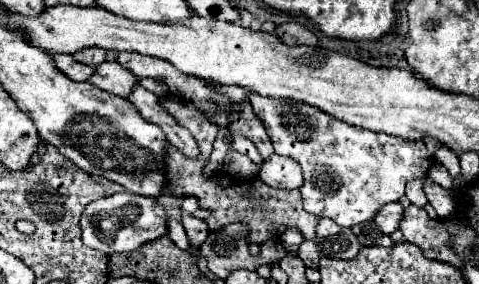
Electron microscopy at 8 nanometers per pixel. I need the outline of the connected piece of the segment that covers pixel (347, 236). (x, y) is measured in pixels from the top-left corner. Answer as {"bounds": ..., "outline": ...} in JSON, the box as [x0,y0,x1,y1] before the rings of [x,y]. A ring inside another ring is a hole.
{"bounds":[297,218,361,268],"outline":[[[321,218],[317,224],[315,240],[303,240],[297,254],[305,266],[317,268],[321,256],[351,260],[357,256],[359,248],[361,244],[349,228],[331,222],[331,218]]]}

